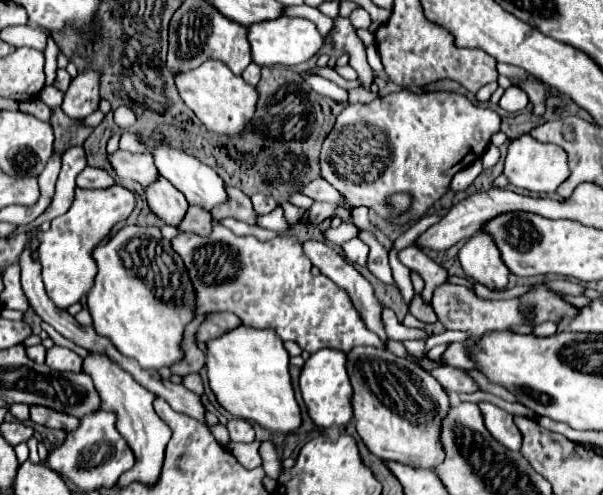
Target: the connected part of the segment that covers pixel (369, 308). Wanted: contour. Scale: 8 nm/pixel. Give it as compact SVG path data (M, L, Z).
M309 240L309 242L303 242L303 248L305 248L305 254L307 258L313 262L313 266L317 266L321 270L321 274L325 274L327 278L331 278L339 288L343 288L349 298L351 298L351 304L357 308L357 312L361 312L361 320L365 320L365 326L375 332L383 344L387 344L387 334L385 334L385 328L383 328L383 322L381 322L381 310L383 306L379 304L379 300L375 298L373 294L373 288L371 284L355 270L355 266L351 266L335 248L331 248L327 242L317 242L317 240Z

